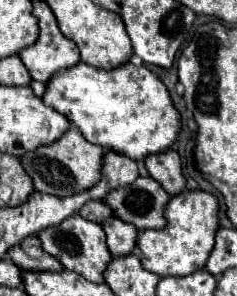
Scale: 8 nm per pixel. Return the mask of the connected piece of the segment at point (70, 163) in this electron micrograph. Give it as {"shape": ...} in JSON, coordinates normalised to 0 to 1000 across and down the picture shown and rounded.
{"shape":[[[300,429],[249,476],[97,524],[89,551],[105,578],[139,598],[148,639],[165,652],[207,652],[249,666],[325,659],[333,645],[359,645],[367,632],[392,632],[392,618],[418,611],[418,551],[435,551],[435,510],[443,510],[435,497],[367,483],[367,470],[350,470],[325,429]]]}

